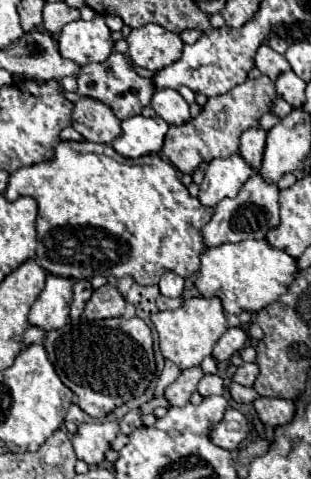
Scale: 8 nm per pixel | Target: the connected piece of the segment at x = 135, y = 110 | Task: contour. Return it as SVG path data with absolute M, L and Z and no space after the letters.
M111 53L103 63L91 63L91 65L85 65L81 67L81 73L77 77L77 83L79 83L79 89L77 93L79 95L85 95L85 97L95 97L99 101L103 101L111 111L113 115L119 119L119 121L125 121L129 117L135 117L141 113L141 109L145 105L149 105L151 101L151 95L153 95L153 83L145 77L139 77L131 67L129 67L129 57L123 55L123 53Z

